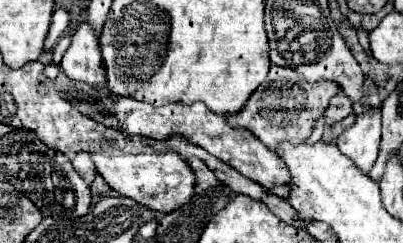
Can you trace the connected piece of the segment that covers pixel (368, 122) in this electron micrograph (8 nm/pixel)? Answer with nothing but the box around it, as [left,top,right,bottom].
[337,110,381,174]

